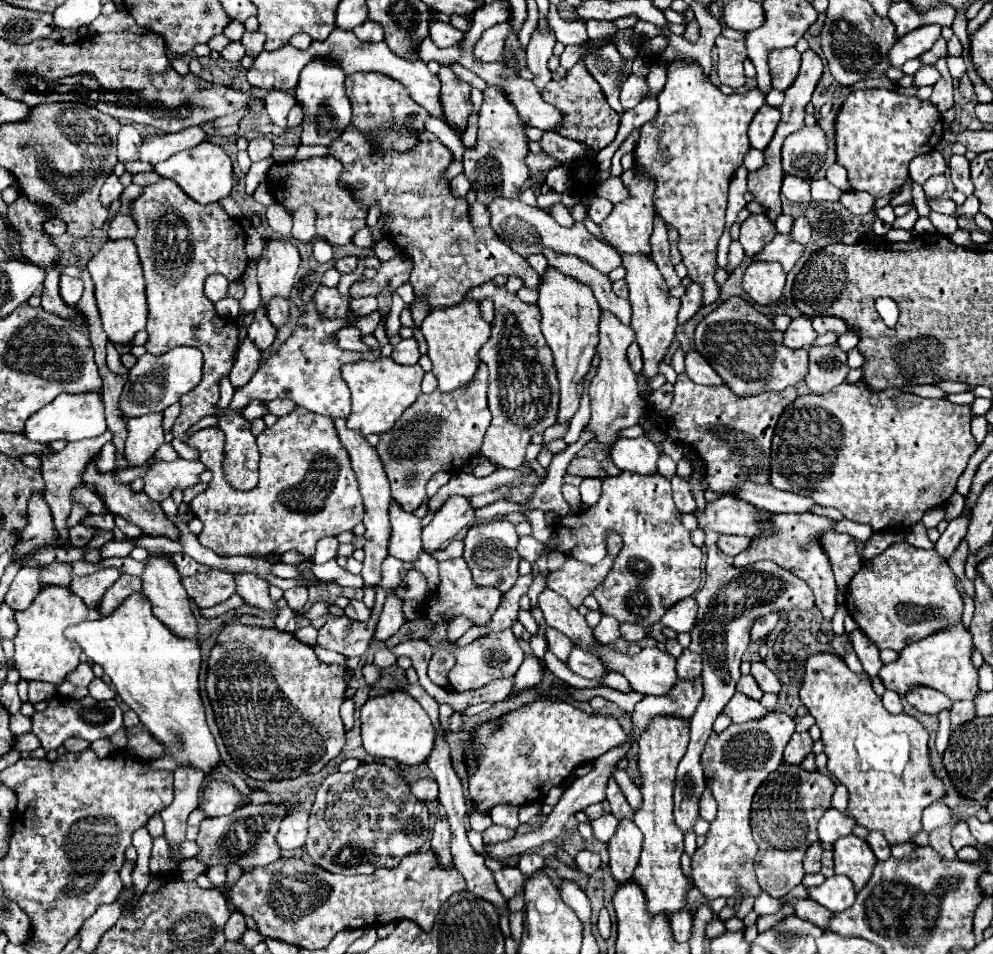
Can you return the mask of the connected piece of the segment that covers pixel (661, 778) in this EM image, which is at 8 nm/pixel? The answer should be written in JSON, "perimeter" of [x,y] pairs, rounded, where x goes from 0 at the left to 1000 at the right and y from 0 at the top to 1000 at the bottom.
{"perimeter":[[[659,752],[655,758],[657,760],[653,760],[651,766],[645,768],[640,777],[645,781],[645,796],[642,796],[645,812],[647,812],[645,831],[649,840],[647,840],[647,848],[640,850],[638,854],[638,863],[649,875],[649,886],[647,886],[647,898],[645,898],[645,907],[640,909],[638,923],[649,934],[655,959],[663,959],[663,957],[677,959],[681,955],[693,953],[691,940],[695,934],[693,921],[685,909],[685,896],[689,892],[689,875],[679,863],[679,854],[677,854],[679,812],[693,783],[695,756],[687,752]]]}

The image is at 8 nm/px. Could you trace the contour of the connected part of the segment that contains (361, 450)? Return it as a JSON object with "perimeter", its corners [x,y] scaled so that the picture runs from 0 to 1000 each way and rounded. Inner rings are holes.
{"perimeter":[[[336,439],[336,445],[340,450],[340,456],[342,456],[342,462],[346,464],[346,469],[350,471],[352,475],[352,481],[354,481],[354,492],[361,500],[361,506],[363,506],[363,517],[365,517],[365,523],[367,523],[367,531],[369,531],[369,538],[367,538],[367,552],[369,552],[369,569],[367,569],[367,580],[369,580],[369,586],[367,586],[367,596],[365,596],[365,607],[369,613],[381,613],[381,609],[385,607],[385,588],[391,584],[391,567],[393,567],[393,544],[391,544],[391,531],[395,527],[395,519],[393,519],[393,508],[391,508],[391,502],[389,502],[389,496],[387,496],[387,490],[383,485],[383,479],[379,475],[377,469],[371,466],[371,462],[367,460],[367,456],[354,452],[348,448],[348,439]]]}

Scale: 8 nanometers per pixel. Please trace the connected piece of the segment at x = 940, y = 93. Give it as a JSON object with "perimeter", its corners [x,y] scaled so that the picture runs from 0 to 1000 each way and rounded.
{"perimeter":[[[953,60],[943,66],[943,72],[947,74],[949,81],[943,85],[941,97],[937,100],[937,106],[943,108],[943,114],[947,118],[951,118],[951,116],[955,116],[961,110],[961,106],[959,106],[959,81],[957,81],[955,70],[953,70]]]}

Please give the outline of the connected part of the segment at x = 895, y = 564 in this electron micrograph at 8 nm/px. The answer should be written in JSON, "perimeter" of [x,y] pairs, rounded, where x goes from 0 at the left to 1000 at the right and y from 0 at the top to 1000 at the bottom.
{"perimeter":[[[912,567],[900,569],[894,578],[880,584],[878,588],[872,588],[868,596],[858,605],[854,619],[852,619],[852,636],[858,645],[858,649],[864,653],[870,666],[884,678],[884,680],[898,680],[906,682],[914,672],[926,672],[947,659],[953,659],[955,653],[963,653],[969,647],[969,626],[961,615],[963,603],[955,594],[953,588],[947,588],[943,584],[943,578],[937,575],[922,575],[914,571]]]}

